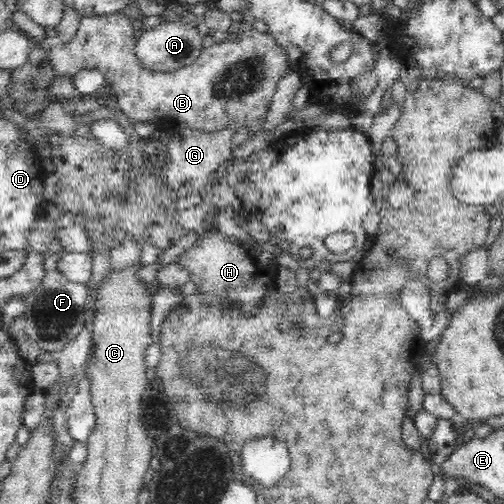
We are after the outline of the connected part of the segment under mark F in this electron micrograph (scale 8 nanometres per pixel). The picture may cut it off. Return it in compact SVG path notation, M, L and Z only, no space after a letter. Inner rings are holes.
M57 269L46 272L43 282L22 297L25 304L25 332L41 351L55 355L81 334L84 324L87 284L71 282Z

